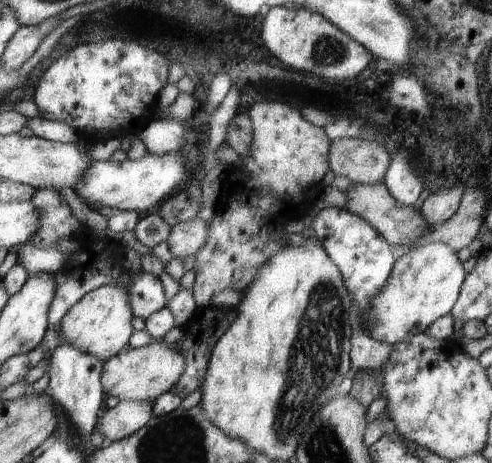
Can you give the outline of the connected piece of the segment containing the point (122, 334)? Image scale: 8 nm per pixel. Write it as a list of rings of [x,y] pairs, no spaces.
[[[110,283],[89,291],[65,314],[60,326],[61,344],[72,343],[103,361],[116,356],[132,337],[130,294],[121,283]]]

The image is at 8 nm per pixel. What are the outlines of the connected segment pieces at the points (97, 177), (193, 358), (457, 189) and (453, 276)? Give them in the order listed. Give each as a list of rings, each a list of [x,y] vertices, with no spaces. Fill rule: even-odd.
[[[146,152],[138,161],[94,161],[85,177],[73,186],[74,192],[88,206],[110,206],[121,211],[136,211],[143,215],[154,212],[162,198],[170,196],[188,178],[186,166],[178,156],[153,155]]]
[[[212,304],[203,307],[197,306],[195,308],[192,316],[188,318],[188,321],[182,326],[183,336],[177,344],[174,344],[174,348],[184,355],[186,366],[182,378],[169,390],[171,393],[181,396],[183,399],[190,393],[201,388],[201,384],[205,380],[205,374],[208,370],[209,358],[212,356],[213,346],[217,344],[218,339],[228,330],[228,327],[236,318],[236,310],[226,310]]]
[[[466,182],[458,183],[454,188],[442,190],[426,198],[420,206],[420,212],[425,216],[431,229],[444,224],[458,210],[466,187]]]
[[[430,243],[403,250],[393,266],[388,284],[373,298],[372,310],[365,312],[362,326],[374,340],[389,345],[424,333],[434,321],[451,312],[466,277],[464,266],[450,245]]]

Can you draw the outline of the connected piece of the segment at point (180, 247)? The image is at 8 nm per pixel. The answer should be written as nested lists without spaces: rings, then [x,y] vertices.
[[[198,217],[175,224],[167,238],[170,252],[174,257],[181,259],[185,256],[192,256],[208,241],[209,230],[209,221]]]

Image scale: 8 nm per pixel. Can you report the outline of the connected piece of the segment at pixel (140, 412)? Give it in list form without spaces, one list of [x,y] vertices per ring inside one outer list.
[[[120,401],[116,407],[102,411],[97,419],[98,430],[104,438],[119,441],[137,432],[153,417],[148,401]]]

